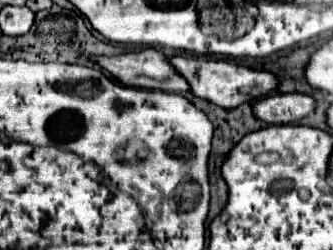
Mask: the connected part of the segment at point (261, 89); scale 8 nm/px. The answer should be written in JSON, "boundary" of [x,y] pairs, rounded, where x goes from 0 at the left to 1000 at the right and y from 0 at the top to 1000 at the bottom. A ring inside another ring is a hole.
{"boundary":[[[508,216],[502,240],[520,256],[520,272],[532,272],[532,288],[544,288],[544,304],[556,304],[556,320],[568,320],[568,352],[580,384],[628,400],[664,432],[712,432],[718,416],[802,384],[832,352],[832,312],[820,296],[754,280],[682,240],[610,240],[610,232],[556,232],[556,224],[508,224]]]}

